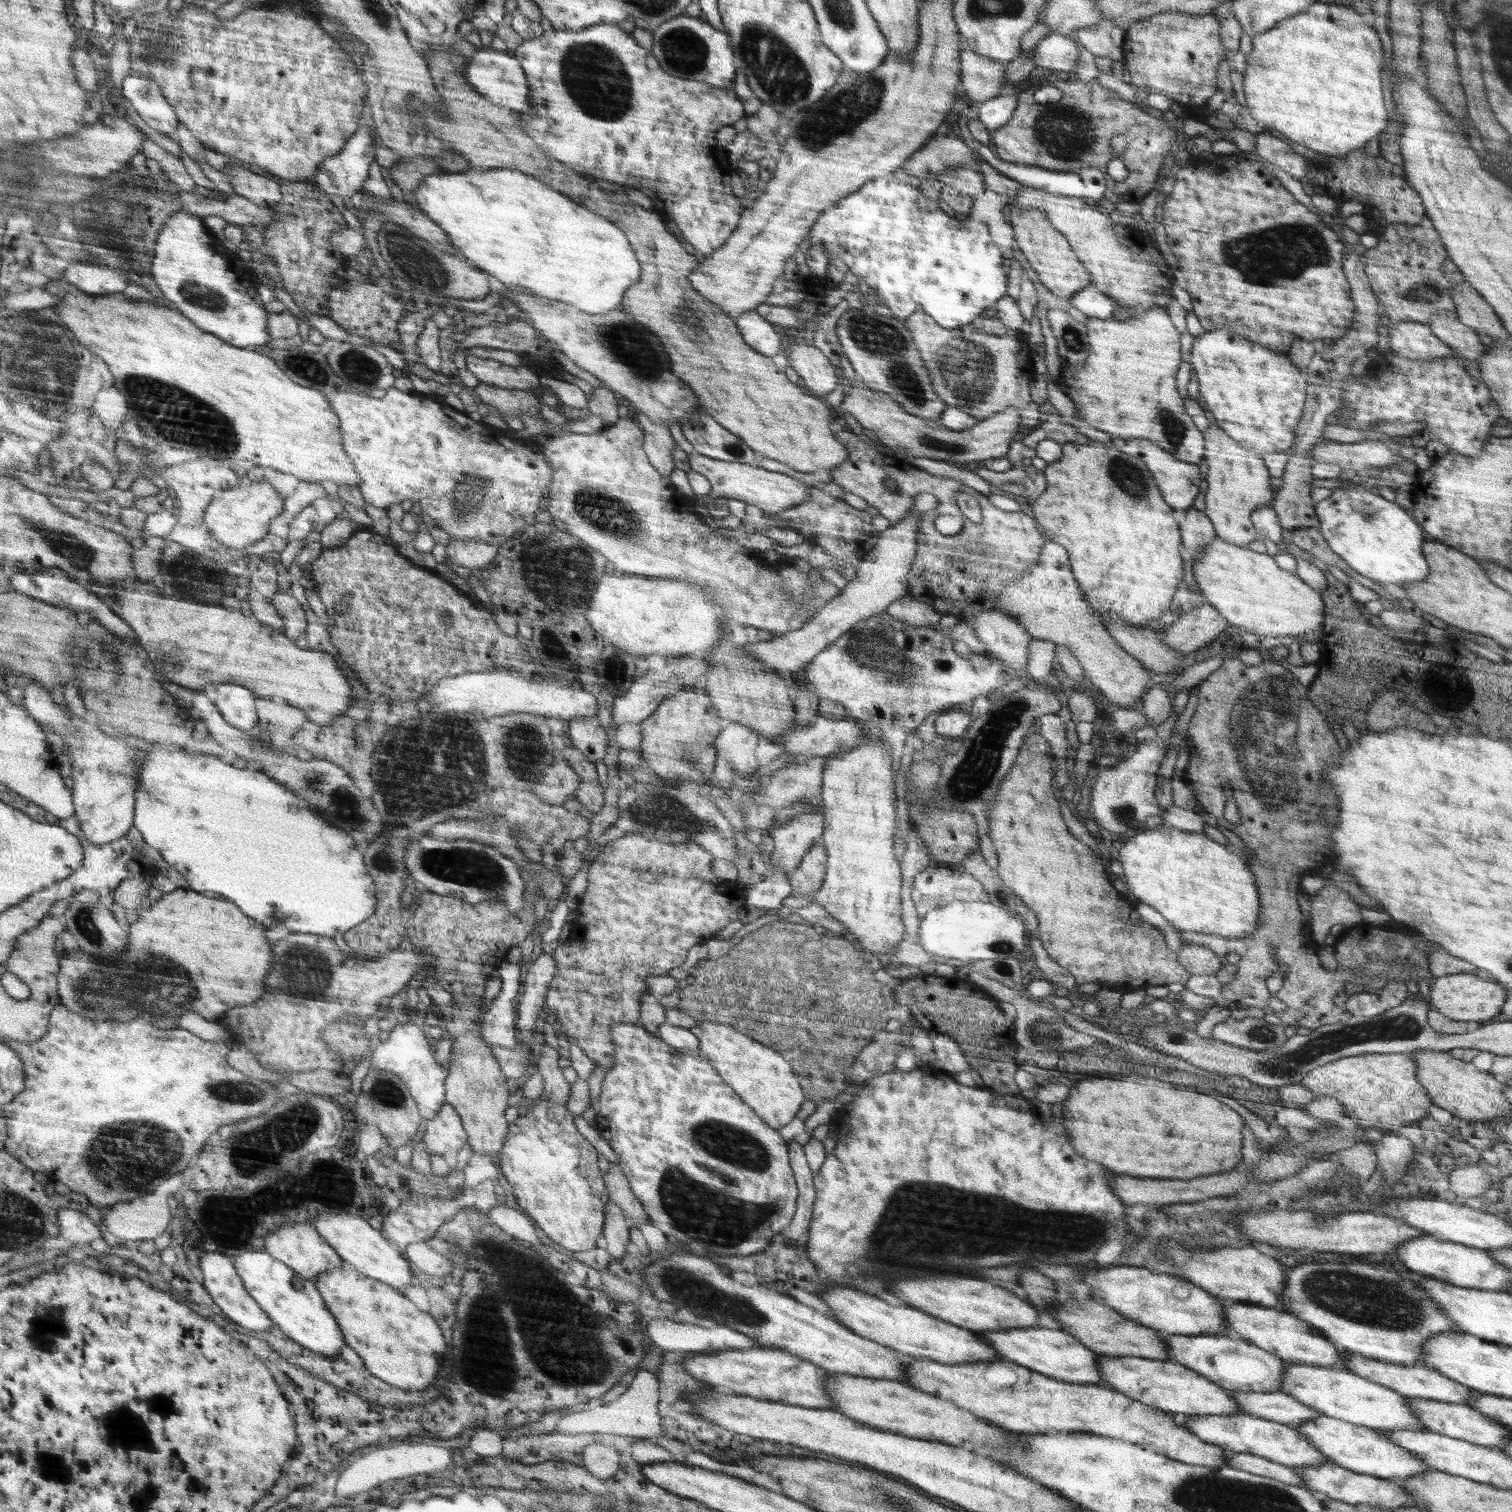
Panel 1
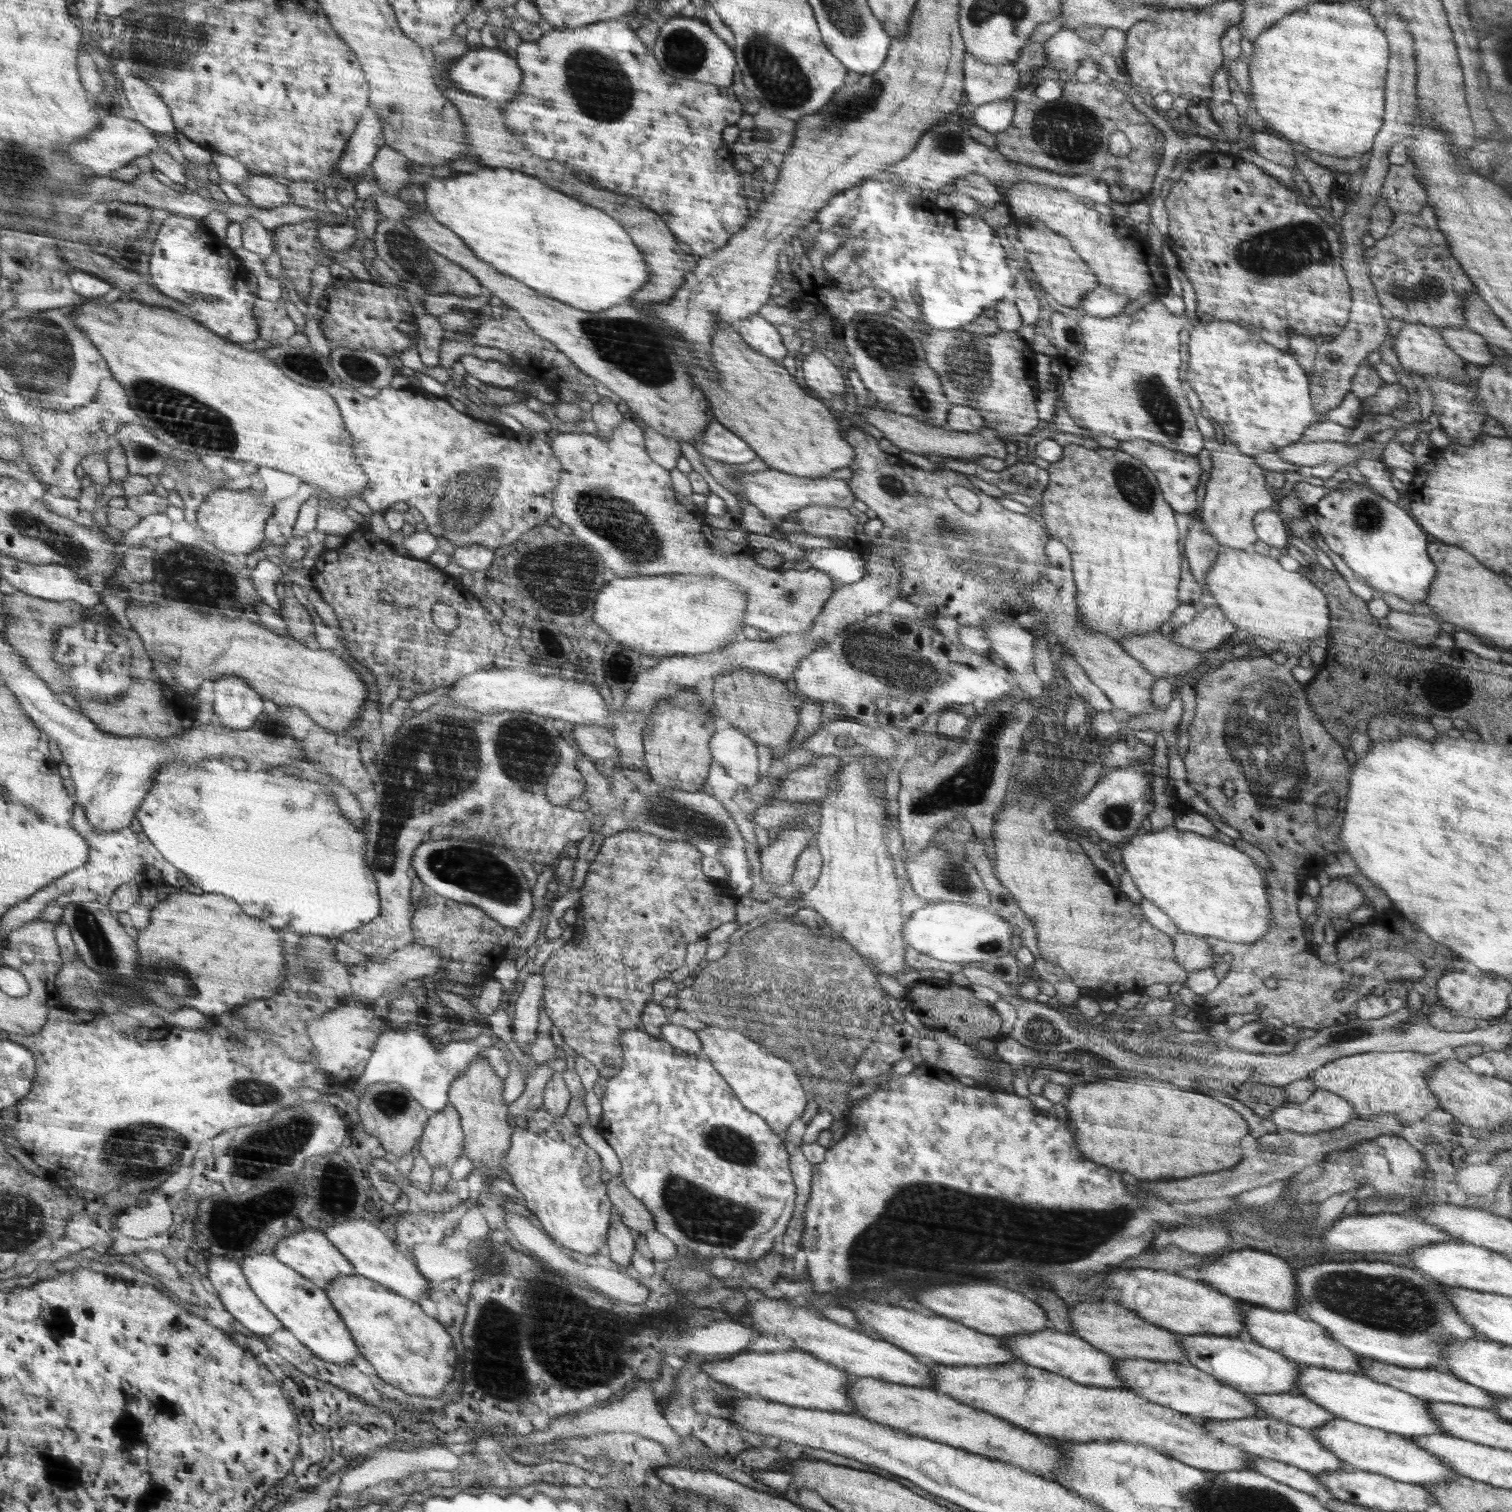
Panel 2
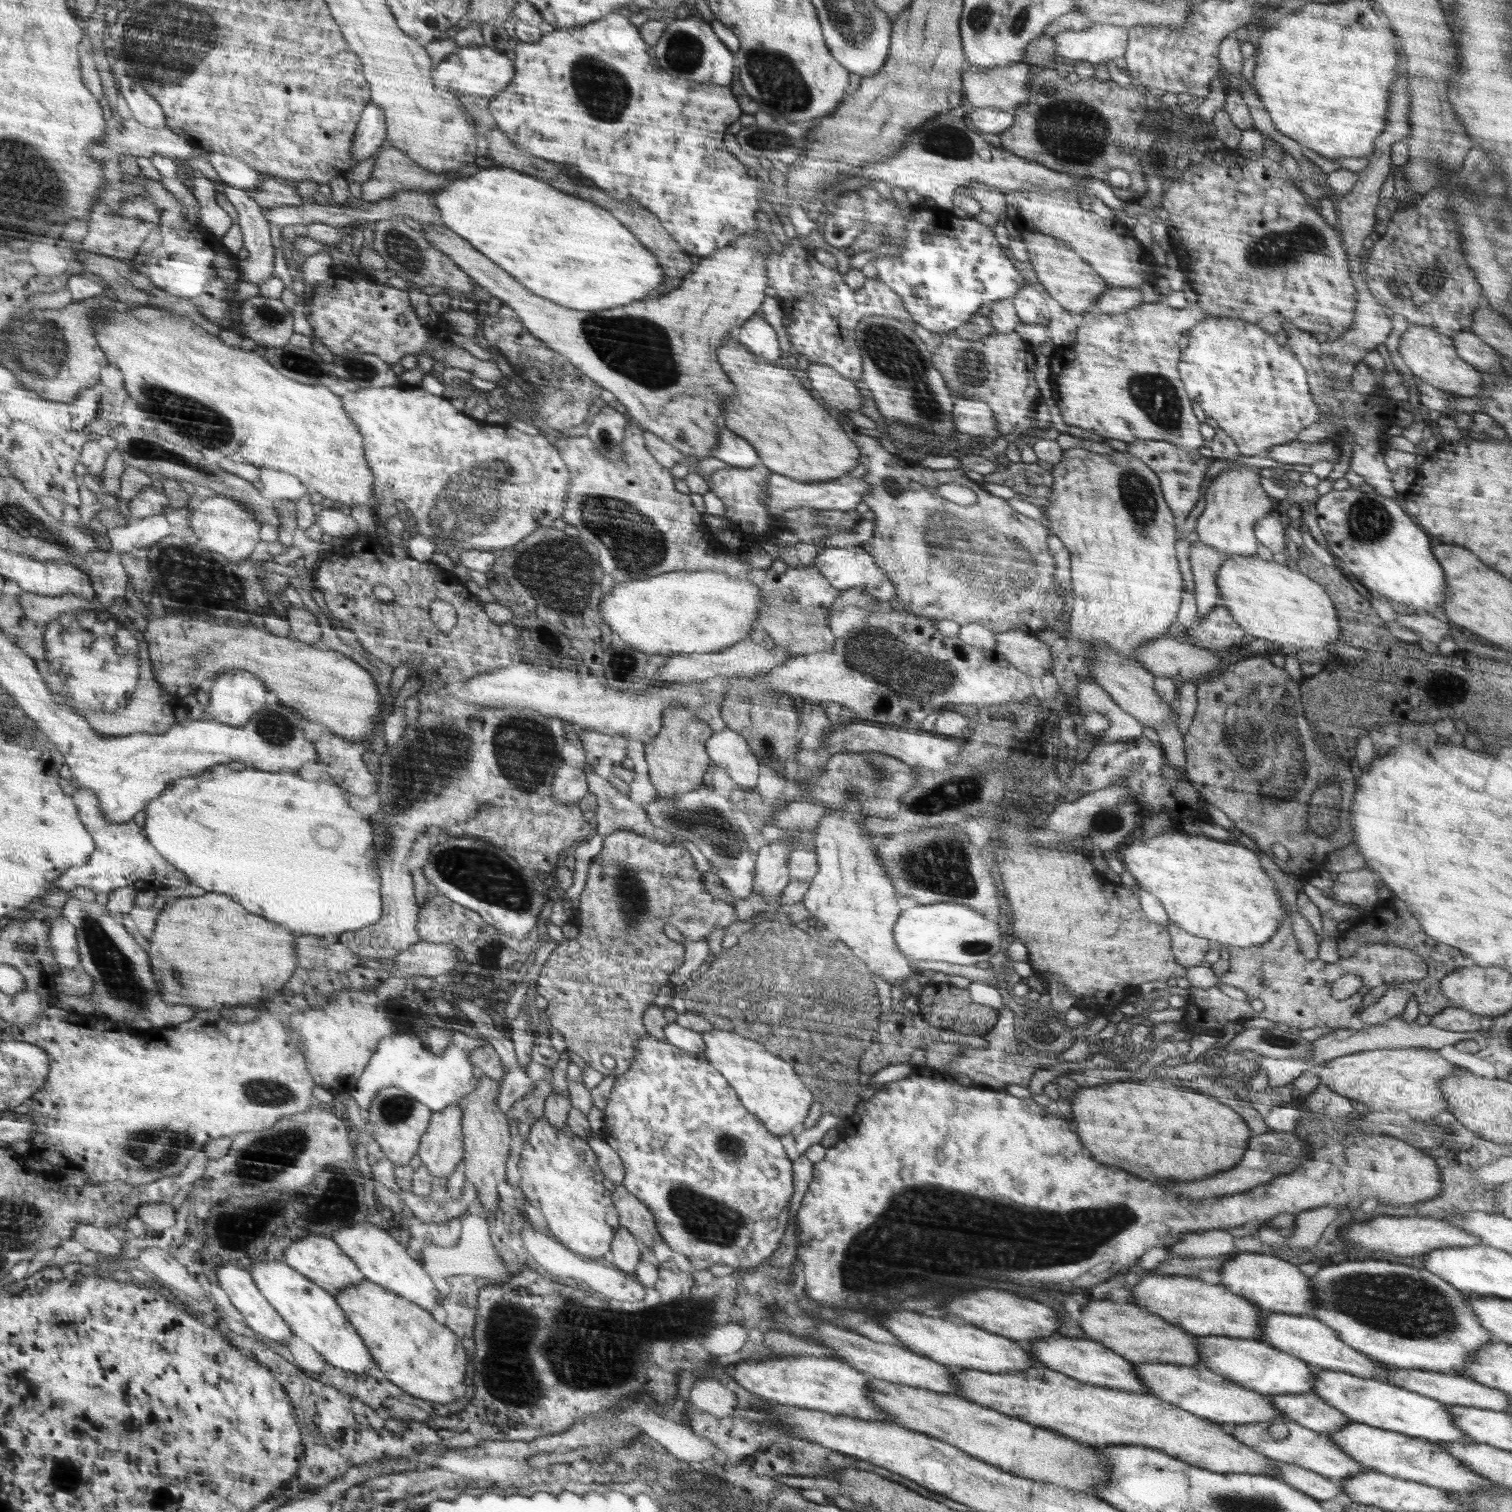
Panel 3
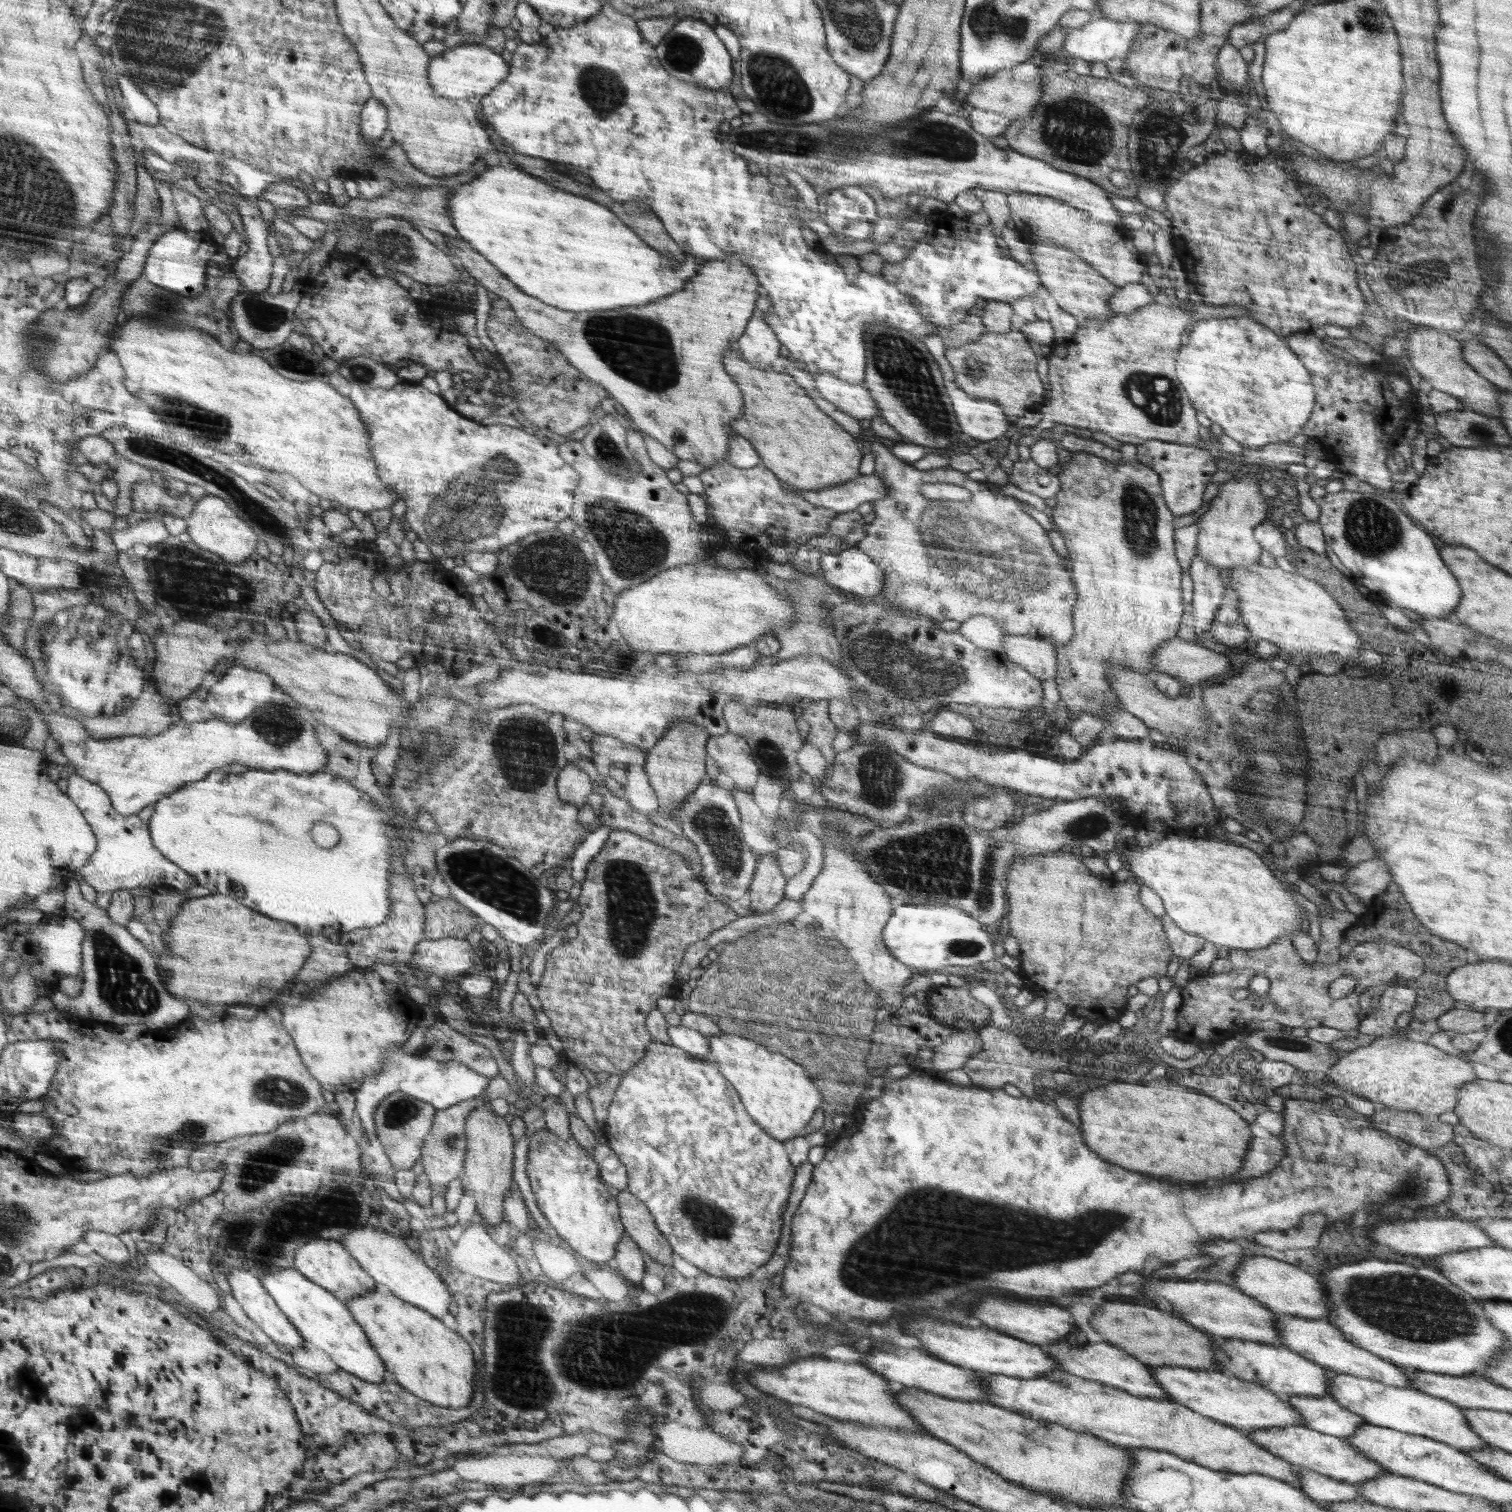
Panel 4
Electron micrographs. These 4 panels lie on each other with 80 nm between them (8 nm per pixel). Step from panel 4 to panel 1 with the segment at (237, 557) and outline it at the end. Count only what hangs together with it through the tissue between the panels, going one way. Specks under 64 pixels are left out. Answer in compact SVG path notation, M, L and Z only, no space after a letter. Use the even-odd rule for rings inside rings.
M266 480L252 482L246 488L232 488L224 492L224 498L216 500L208 507L206 526L218 542L230 548L244 548L261 541L268 532L272 518L283 512L283 496Z

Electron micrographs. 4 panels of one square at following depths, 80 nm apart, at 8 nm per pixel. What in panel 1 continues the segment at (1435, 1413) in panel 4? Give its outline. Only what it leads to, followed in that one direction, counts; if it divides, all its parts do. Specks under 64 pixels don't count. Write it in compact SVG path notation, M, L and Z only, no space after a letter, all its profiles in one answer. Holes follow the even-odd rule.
M1286 1363L1279 1390L1324 1416L1352 1424L1388 1431L1392 1429L1426 1430L1411 1411L1406 1395L1362 1378L1344 1368Z

